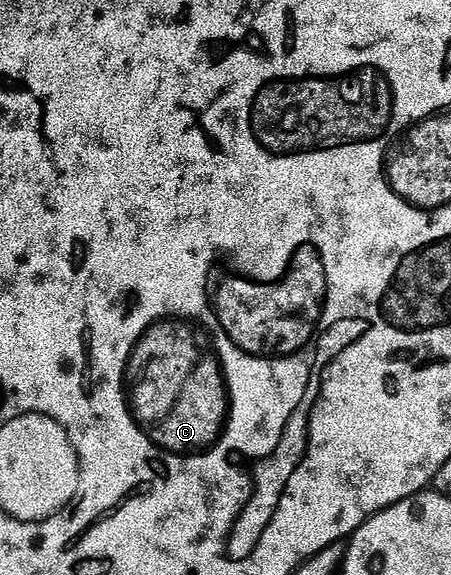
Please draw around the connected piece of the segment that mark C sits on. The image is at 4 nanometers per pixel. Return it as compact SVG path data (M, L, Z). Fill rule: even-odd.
M160 315L132 339L124 371L120 371L120 399L124 399L124 411L128 411L132 427L148 439L156 459L208 459L216 447L222 446L222 437L232 431L230 420L238 417L238 393L226 382L219 347L216 331L196 315Z

